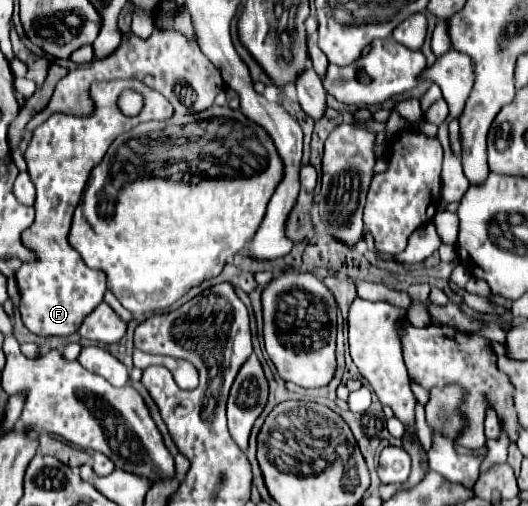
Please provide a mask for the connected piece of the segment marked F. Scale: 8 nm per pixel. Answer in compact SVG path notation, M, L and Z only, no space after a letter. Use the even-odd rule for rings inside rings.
M109 80L109 82L93 82L91 84L91 98L93 98L93 112L89 116L75 116L75 114L63 114L57 112L53 114L43 126L39 126L33 132L31 144L25 152L25 162L27 162L27 170L37 186L37 200L35 200L35 222L23 232L23 242L25 246L29 246L31 250L37 250L37 262L31 264L23 264L17 272L17 284L19 284L19 292L21 292L21 318L25 322L25 326L37 334L37 336L71 336L79 330L79 326L83 324L85 316L89 312L93 312L105 296L105 274L97 272L89 266L85 266L85 262L81 260L79 252L73 250L73 246L67 242L67 234L69 234L69 226L71 226L71 218L75 212L75 206L79 204L79 198L83 194L83 188L87 184L89 172L103 160L107 148L111 146L111 142L131 130L133 126L147 122L147 120L167 120L173 116L173 106L153 88L145 86L141 80ZM123 88L137 88L143 98L145 98L145 106L143 112L135 118L127 118L121 114L119 106L117 106L117 98L123 92Z

